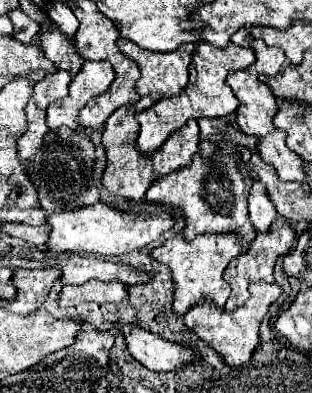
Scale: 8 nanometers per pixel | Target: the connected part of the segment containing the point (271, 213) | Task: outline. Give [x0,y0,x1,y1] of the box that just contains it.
[248,183,278,233]

